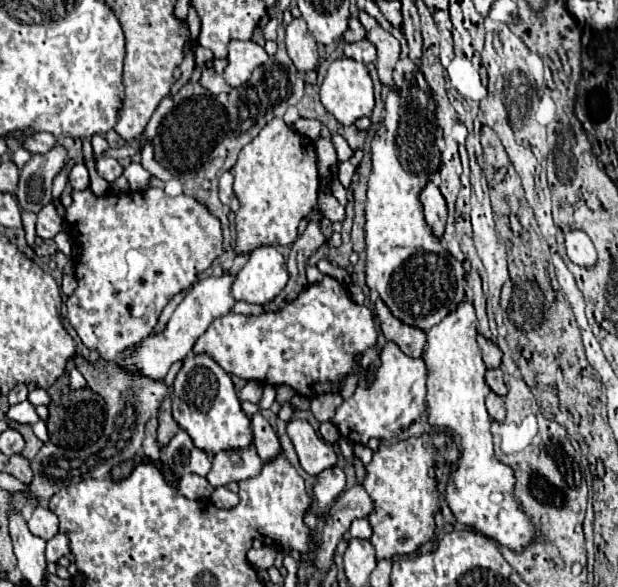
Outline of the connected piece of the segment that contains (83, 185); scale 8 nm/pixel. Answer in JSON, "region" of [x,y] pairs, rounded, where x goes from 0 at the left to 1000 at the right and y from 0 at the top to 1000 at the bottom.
{"region":[[[123,279],[117,290],[113,290],[113,300],[110,300],[113,313],[120,324],[139,324],[146,307],[142,307],[142,290],[136,279]]]}

